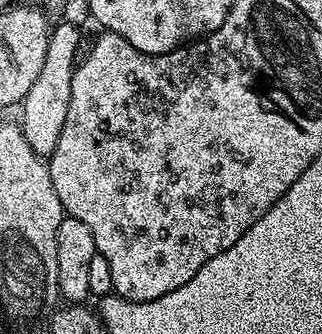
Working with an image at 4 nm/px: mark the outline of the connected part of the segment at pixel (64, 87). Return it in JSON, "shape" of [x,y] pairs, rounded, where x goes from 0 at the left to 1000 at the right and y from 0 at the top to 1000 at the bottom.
{"shape":[[[193,60],[152,93],[143,144],[143,174],[134,180],[130,207],[106,240],[102,260],[84,275],[62,308],[68,326],[68,359],[62,380],[81,425],[102,443],[106,455],[134,473],[158,470],[168,443],[177,440],[180,410],[202,380],[205,338],[217,305],[217,251],[224,222],[236,201],[236,177],[248,153],[252,87],[224,69]]]}

